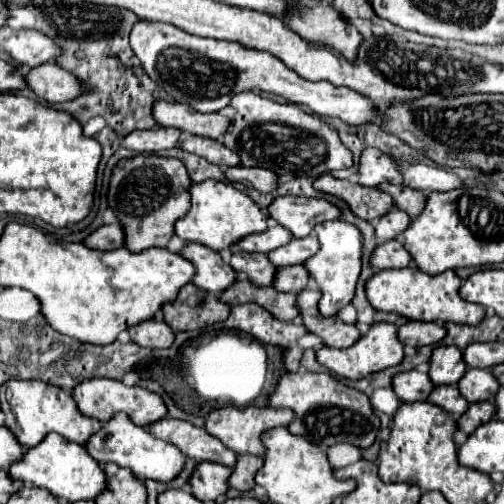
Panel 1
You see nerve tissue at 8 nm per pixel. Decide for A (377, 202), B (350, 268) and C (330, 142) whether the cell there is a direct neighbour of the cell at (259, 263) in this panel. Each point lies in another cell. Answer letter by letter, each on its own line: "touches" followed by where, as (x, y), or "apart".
A: apart
B: apart
C: apart

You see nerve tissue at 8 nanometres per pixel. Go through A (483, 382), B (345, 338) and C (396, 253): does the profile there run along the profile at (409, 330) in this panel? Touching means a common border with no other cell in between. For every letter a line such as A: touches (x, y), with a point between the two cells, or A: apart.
A: apart
B: apart
C: apart

